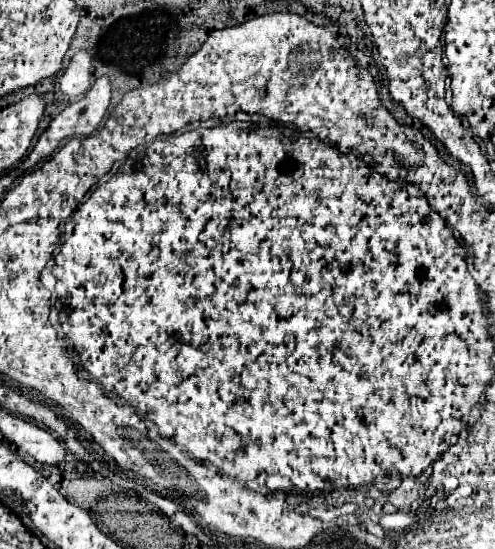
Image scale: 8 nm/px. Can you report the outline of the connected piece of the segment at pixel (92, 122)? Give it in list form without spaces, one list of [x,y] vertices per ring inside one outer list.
[[[102,76],[102,78],[96,78],[96,82],[88,88],[86,96],[82,100],[76,100],[72,104],[68,104],[58,116],[52,118],[52,122],[48,124],[48,128],[40,134],[38,142],[34,144],[33,150],[30,151],[27,158],[23,159],[22,165],[25,167],[25,172],[28,169],[33,168],[40,160],[49,157],[58,148],[58,138],[70,138],[70,136],[90,136],[92,132],[98,130],[106,110],[108,110],[108,104],[110,104],[110,92],[112,92],[112,86],[110,86],[110,80],[108,76]]]

